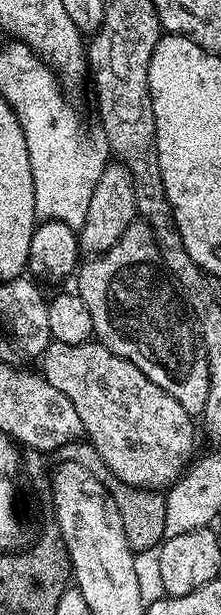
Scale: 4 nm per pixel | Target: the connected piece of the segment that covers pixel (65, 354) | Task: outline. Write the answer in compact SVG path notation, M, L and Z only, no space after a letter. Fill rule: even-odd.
M53 340L50 346L46 346L39 364L41 368L39 368L39 371L44 379L50 382L50 386L54 386L54 390L62 390L62 394L66 394L66 398L70 398L70 402L74 402L74 410L78 410L78 418L82 418L83 435L96 447L98 454L102 454L102 460L106 462L109 470L118 478L122 478L122 482L126 482L130 486L138 486L139 488L167 490L184 475L186 469L193 463L194 453L192 454L192 451L196 448L196 428L192 425L193 417L175 398L170 394L166 394L166 390L162 390L162 386L154 386L154 382L150 382L150 378L146 378L146 374L142 374L142 370L138 370L138 366L134 366L126 358L114 354L106 345L99 342L89 342L79 344L78 346L70 346L66 342Z

